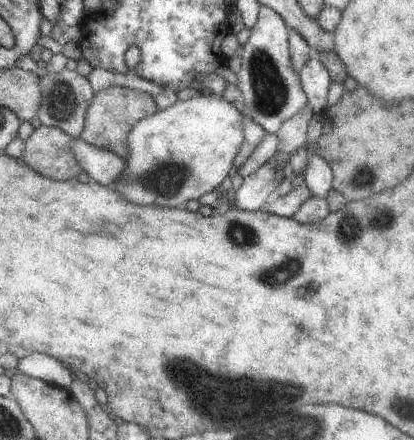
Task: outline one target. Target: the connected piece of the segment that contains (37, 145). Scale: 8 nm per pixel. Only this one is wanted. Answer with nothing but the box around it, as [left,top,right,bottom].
[19,125,80,181]

